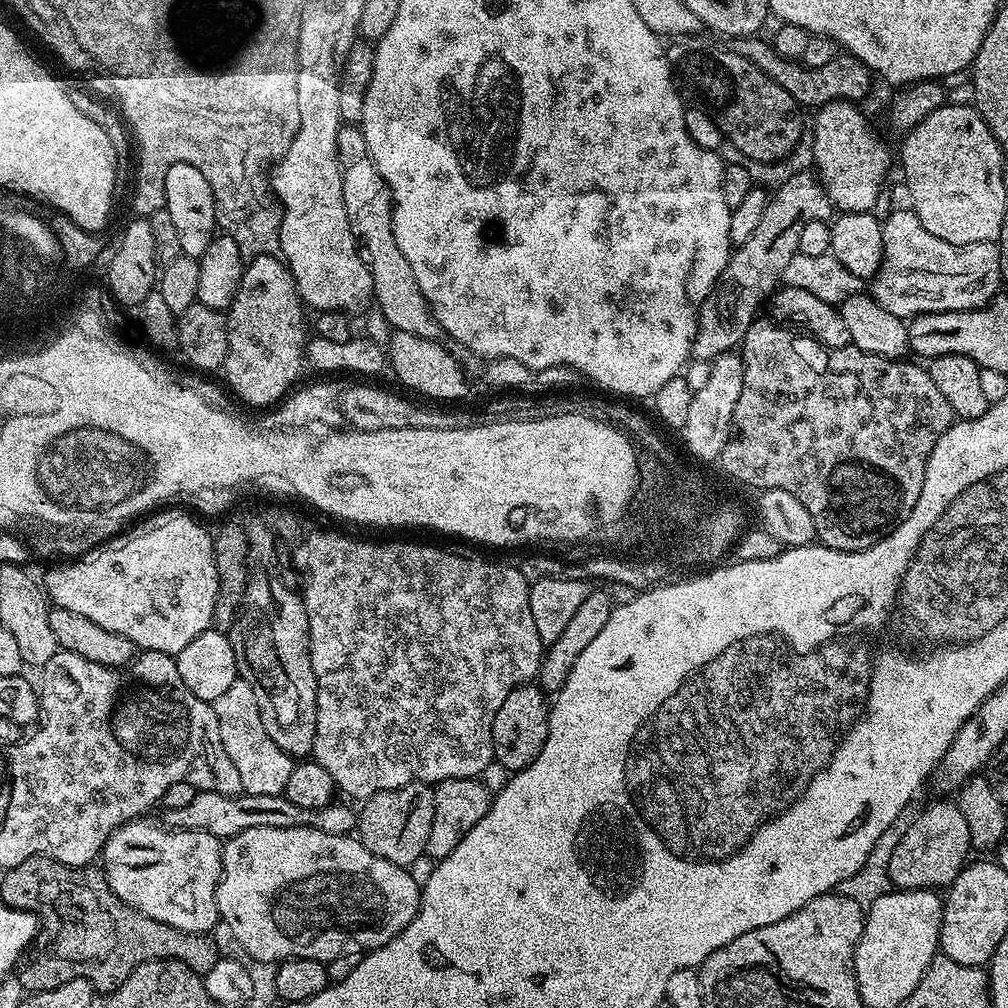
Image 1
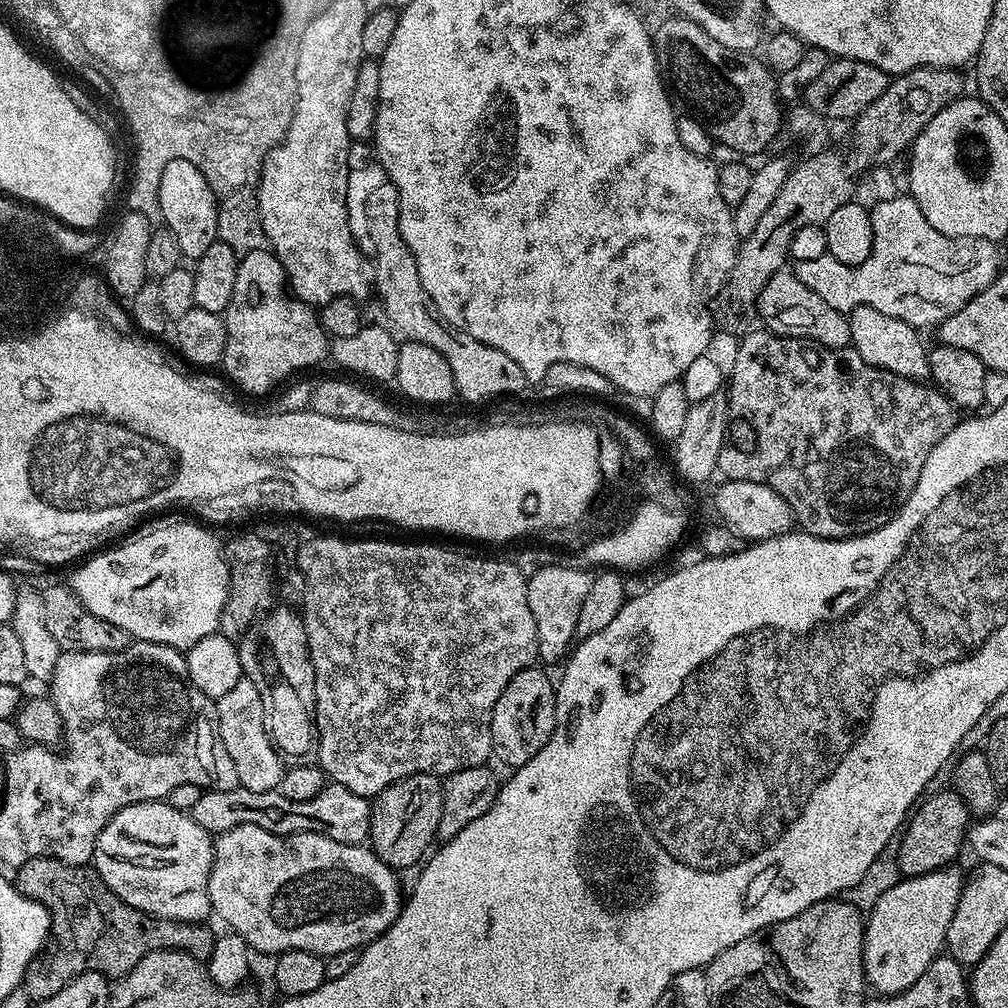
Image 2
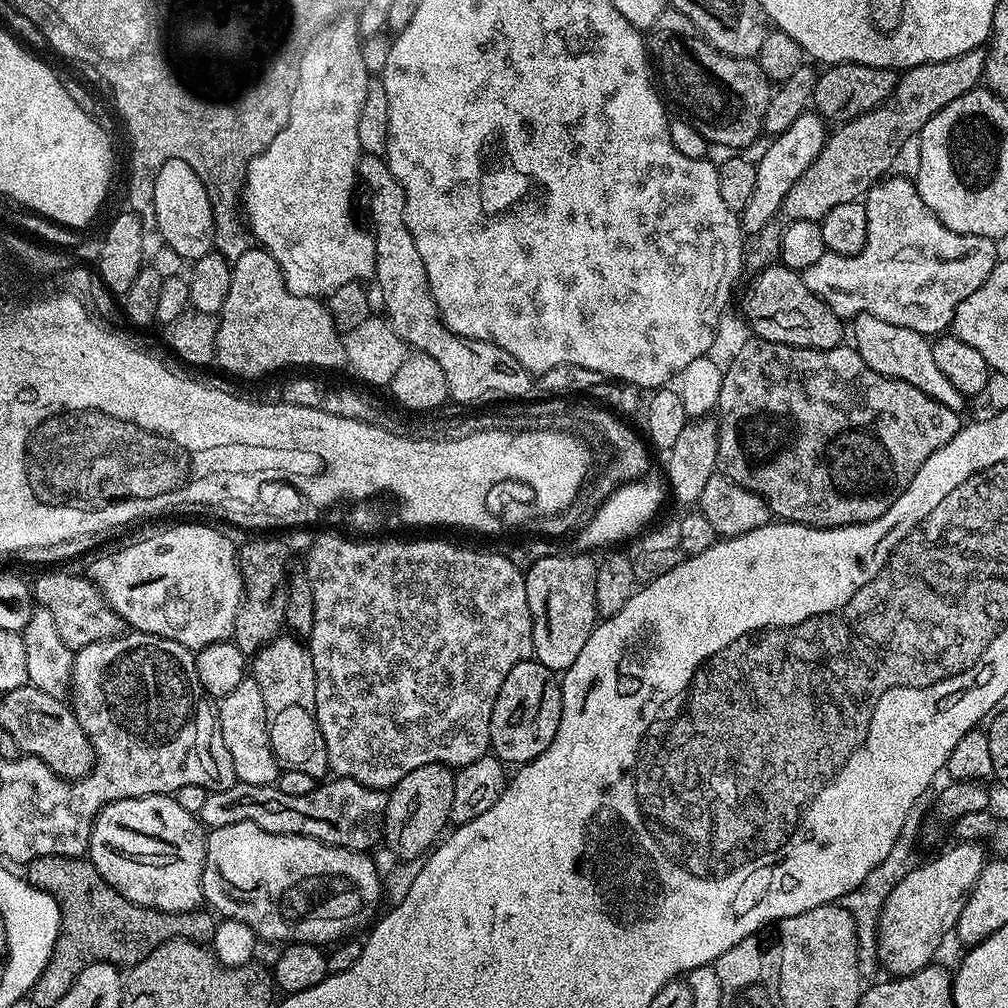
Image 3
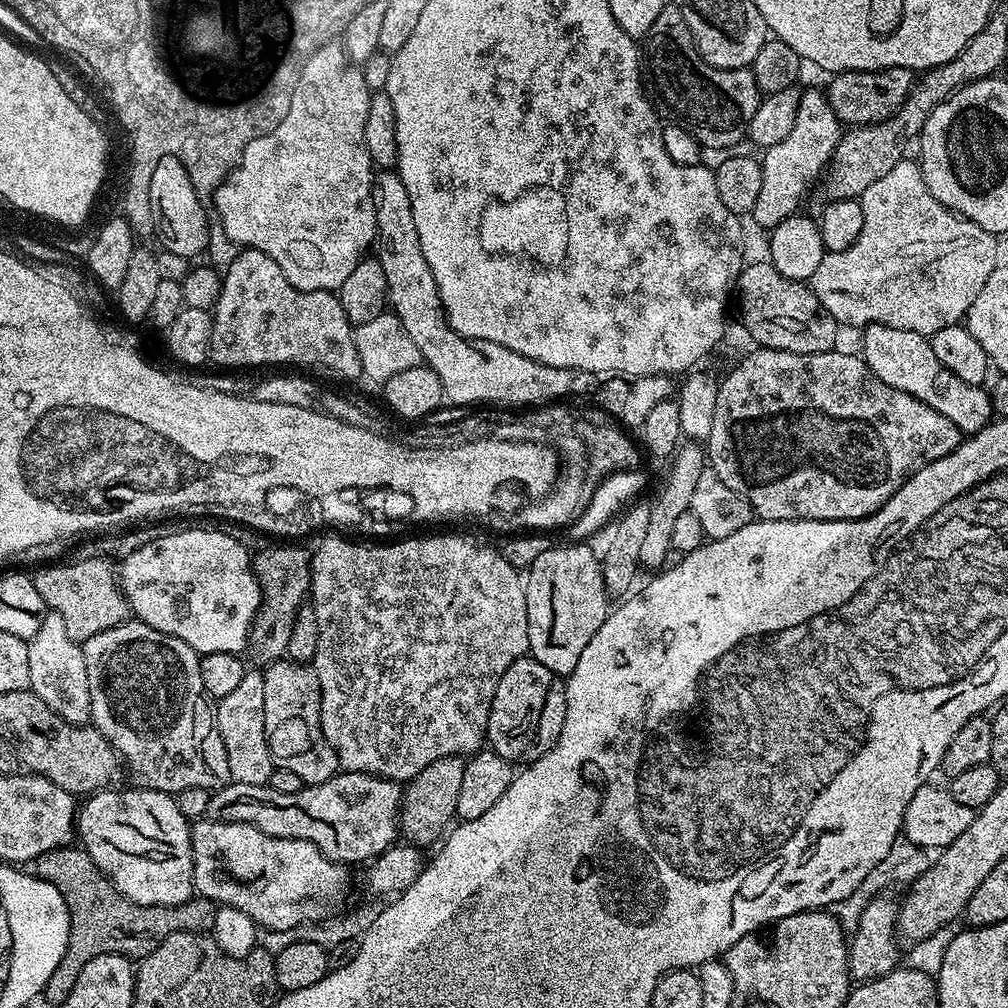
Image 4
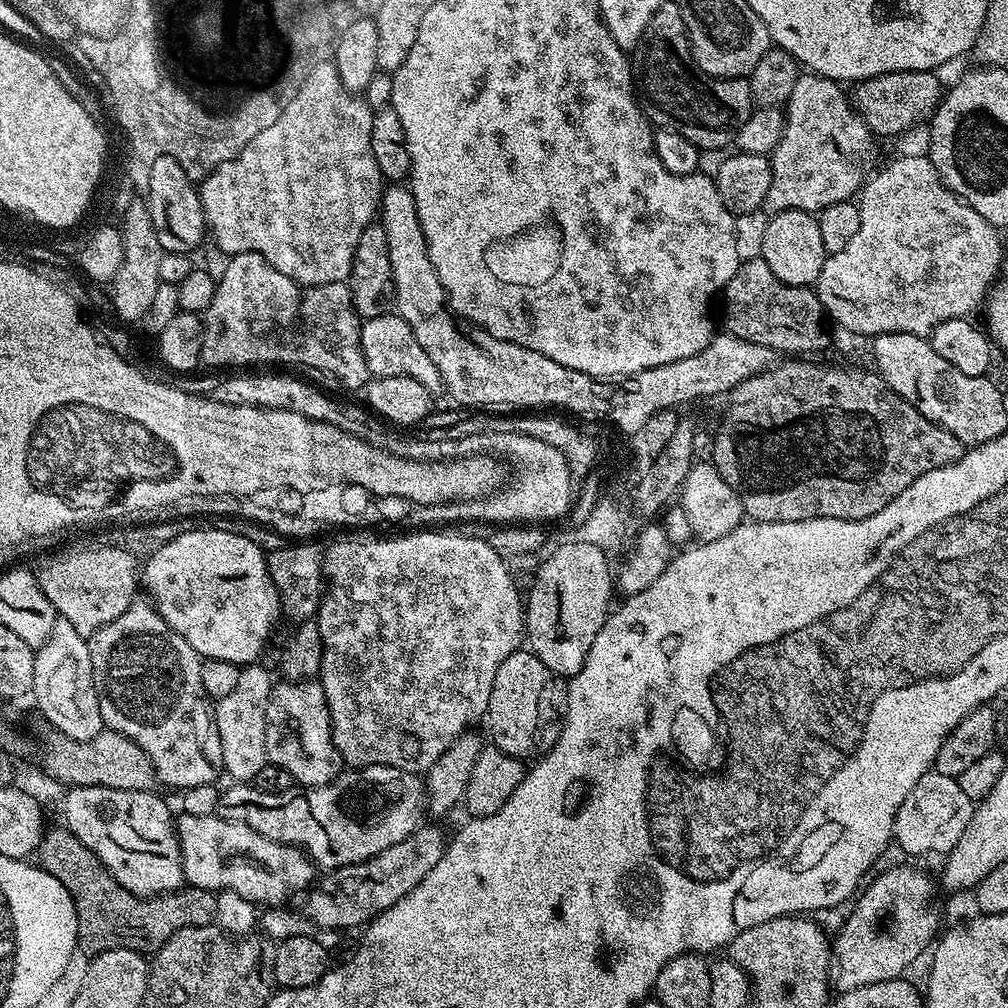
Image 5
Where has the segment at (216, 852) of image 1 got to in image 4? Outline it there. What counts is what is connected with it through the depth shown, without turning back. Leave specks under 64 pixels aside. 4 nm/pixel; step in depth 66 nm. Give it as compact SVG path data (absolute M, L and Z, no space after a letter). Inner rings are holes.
M139 786L128 788L125 792L112 791L101 790L79 805L76 832L84 851L90 854L90 858L108 877L110 883L130 902L173 908L175 904L192 899L192 824L182 814L182 810L178 810L175 795Z

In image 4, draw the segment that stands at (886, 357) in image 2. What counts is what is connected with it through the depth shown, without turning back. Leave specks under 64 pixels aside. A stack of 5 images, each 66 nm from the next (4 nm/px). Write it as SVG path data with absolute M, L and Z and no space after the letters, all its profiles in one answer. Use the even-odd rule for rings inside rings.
M869 324L863 332L859 351L870 370L874 370L874 374L878 374L886 386L894 386L894 390L902 390L918 398L918 402L926 402L930 410L938 410L938 414L950 418L961 434L980 432L992 423L994 413L989 389L979 384L962 382L962 378L950 374L950 370L938 362L929 337L881 324Z

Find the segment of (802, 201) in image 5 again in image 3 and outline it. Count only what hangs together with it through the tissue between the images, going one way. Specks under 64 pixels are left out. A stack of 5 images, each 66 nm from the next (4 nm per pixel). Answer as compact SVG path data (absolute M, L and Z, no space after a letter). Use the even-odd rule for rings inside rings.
M809 110L796 119L794 126L790 126L790 130L786 130L768 144L766 154L763 155L761 161L755 164L754 194L751 196L750 202L746 202L746 206L738 214L740 226L745 233L758 234L771 220L775 220L776 215L780 213L782 202L786 198L786 194L790 194L790 188L794 186L794 182L798 182L798 178L802 178L802 174L806 174L810 162L814 162L814 158L818 158L826 139L824 127L826 127L824 117L815 110Z

